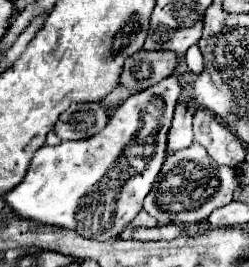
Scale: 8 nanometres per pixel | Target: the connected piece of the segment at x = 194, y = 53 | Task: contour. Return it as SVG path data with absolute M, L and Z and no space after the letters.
M196 44L186 52L186 64L188 64L190 72L194 72L194 74L202 72L202 54L200 54L200 48Z

